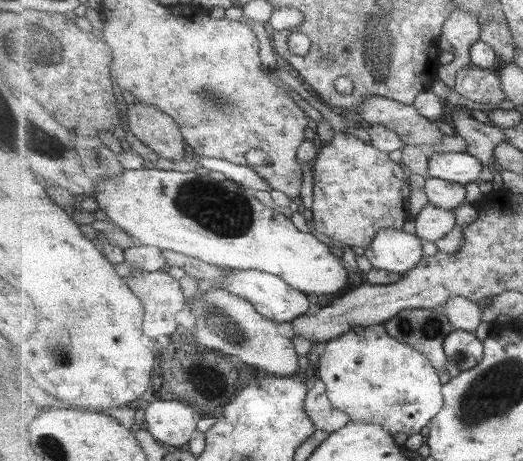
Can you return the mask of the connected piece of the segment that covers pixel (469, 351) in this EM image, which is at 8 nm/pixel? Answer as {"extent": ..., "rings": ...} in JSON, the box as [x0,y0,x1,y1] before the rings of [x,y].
{"extent":[444,330,484,372],"rings":[[[455,330],[444,342],[448,363],[461,372],[474,369],[483,362],[484,347],[484,341],[462,330]]]}

